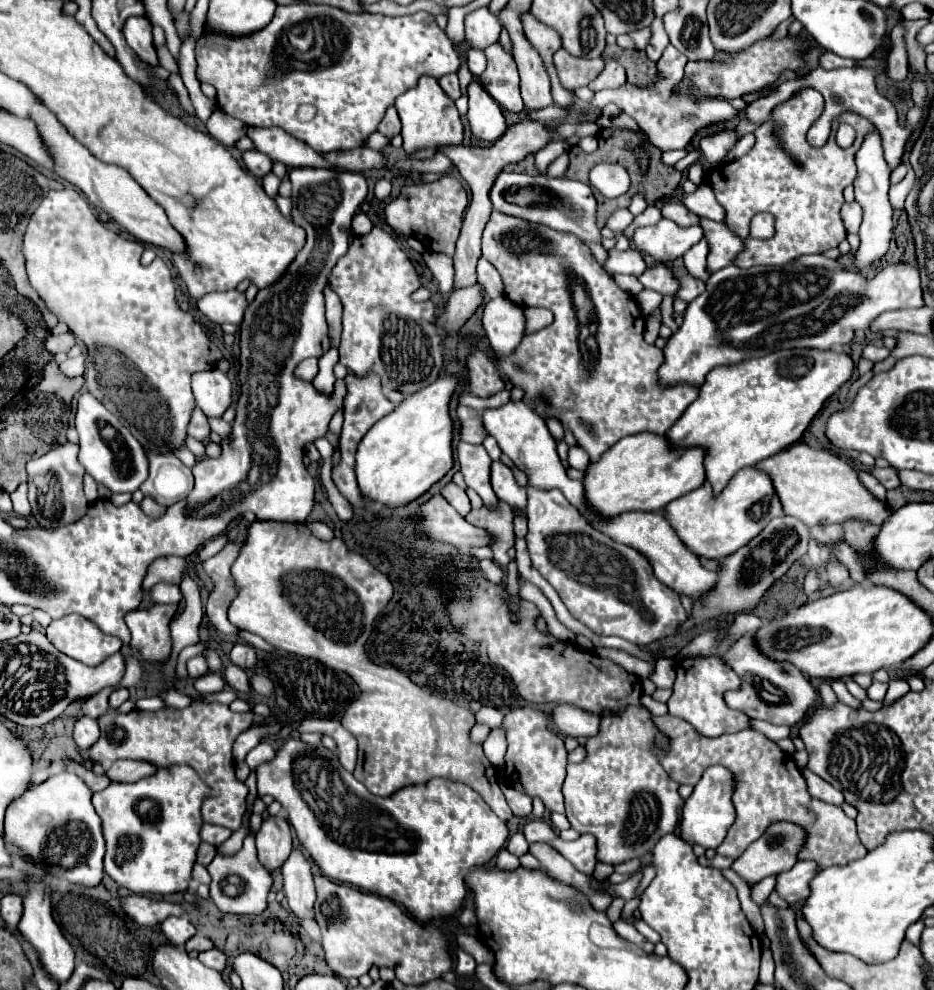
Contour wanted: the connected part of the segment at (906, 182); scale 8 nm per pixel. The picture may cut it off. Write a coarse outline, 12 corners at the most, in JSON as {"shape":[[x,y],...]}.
{"shape":[[909,167],[907,176],[889,190],[893,208],[903,208],[913,188],[915,174]]}

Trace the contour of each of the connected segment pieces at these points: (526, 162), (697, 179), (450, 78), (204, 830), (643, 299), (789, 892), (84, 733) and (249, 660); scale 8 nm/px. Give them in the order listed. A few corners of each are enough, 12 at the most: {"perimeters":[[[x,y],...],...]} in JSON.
{"perimeters":[[[535,154],[517,164],[505,166],[507,172],[545,174],[535,166]],[[697,160],[687,174],[689,180],[697,186],[705,178],[703,160]],[[445,74],[439,78],[441,88],[449,98],[461,96],[457,74]],[[201,826],[201,840],[221,846],[233,832],[223,826]],[[643,290],[635,300],[643,314],[661,306],[663,296]],[[797,862],[777,876],[775,892],[789,904],[809,896],[815,862]],[[81,716],[73,738],[81,750],[97,742],[101,730],[97,718]],[[237,642],[229,656],[241,668],[255,666],[255,648]]]}

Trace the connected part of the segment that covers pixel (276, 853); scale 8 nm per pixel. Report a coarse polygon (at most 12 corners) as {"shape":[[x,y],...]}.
{"shape":[[267,818],[257,832],[259,862],[281,868],[293,846],[287,820]]}

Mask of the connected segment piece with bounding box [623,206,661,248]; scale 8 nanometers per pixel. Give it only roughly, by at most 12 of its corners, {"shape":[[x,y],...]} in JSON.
{"shape":[[649,206],[623,232],[631,240],[633,230],[639,226],[655,226],[661,220],[659,206]]}

